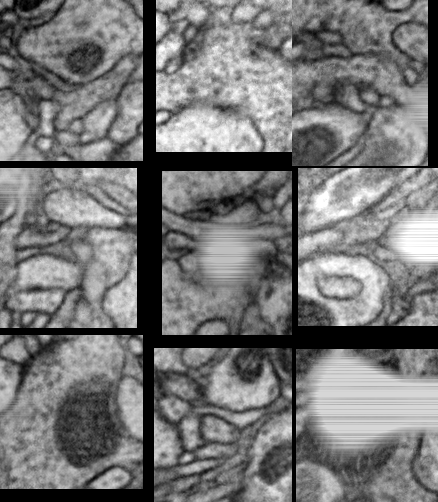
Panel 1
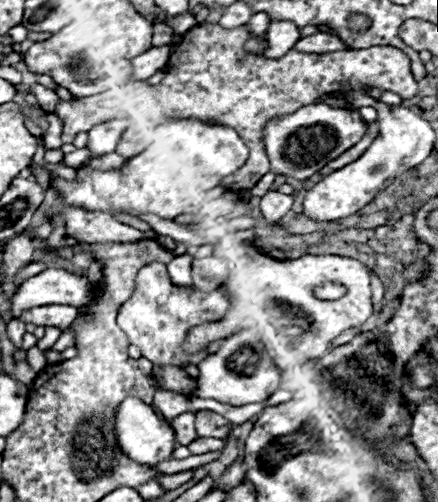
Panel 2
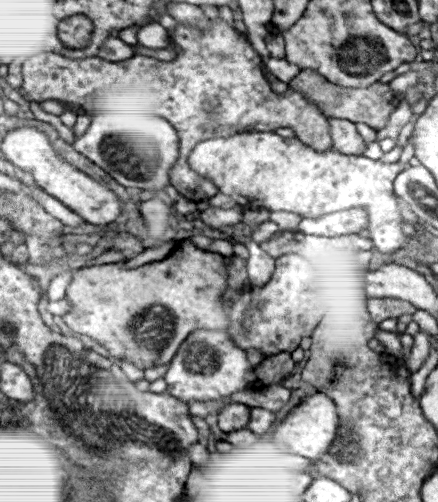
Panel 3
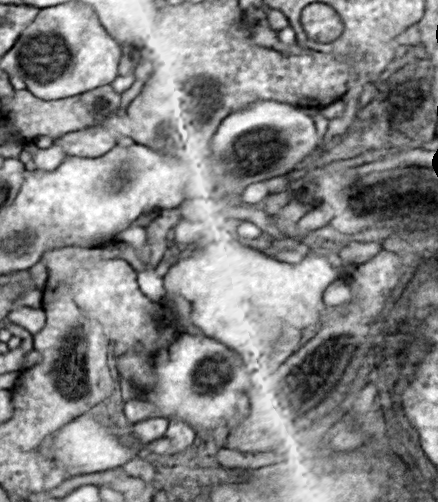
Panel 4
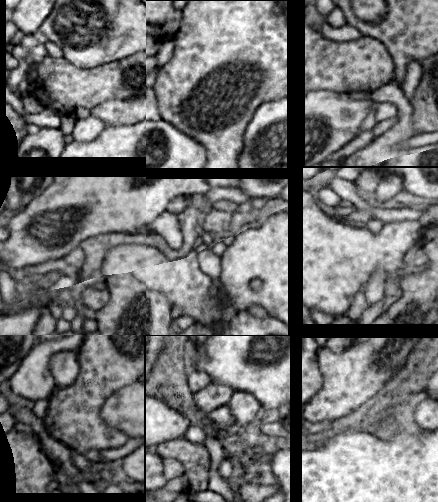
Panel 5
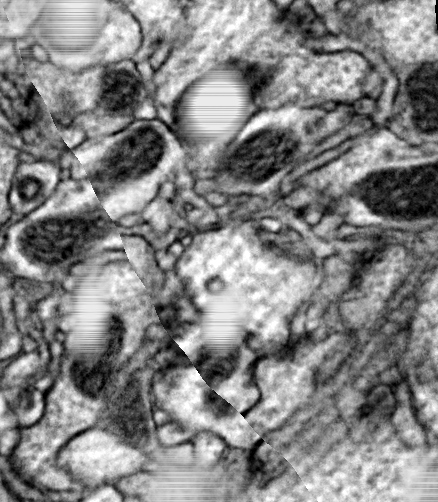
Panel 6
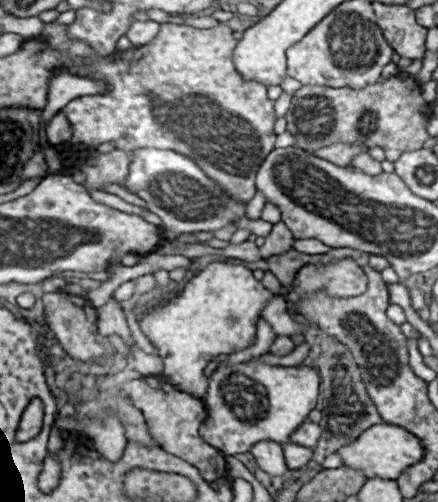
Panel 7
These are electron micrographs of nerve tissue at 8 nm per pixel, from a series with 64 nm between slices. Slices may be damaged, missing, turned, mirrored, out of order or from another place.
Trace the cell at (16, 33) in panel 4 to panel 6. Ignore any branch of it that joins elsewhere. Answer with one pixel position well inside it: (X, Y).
(16, 20)

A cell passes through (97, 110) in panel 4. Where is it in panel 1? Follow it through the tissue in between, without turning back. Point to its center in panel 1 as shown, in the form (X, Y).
(76, 105)

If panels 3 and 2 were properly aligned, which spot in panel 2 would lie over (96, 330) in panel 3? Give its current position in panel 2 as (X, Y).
(337, 323)

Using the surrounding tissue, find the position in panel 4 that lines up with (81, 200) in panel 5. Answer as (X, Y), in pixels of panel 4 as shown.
(47, 212)

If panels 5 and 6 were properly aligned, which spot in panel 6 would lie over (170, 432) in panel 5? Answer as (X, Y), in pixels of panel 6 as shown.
(133, 466)

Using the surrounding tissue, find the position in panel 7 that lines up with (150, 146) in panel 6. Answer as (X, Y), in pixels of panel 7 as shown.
(286, 174)

